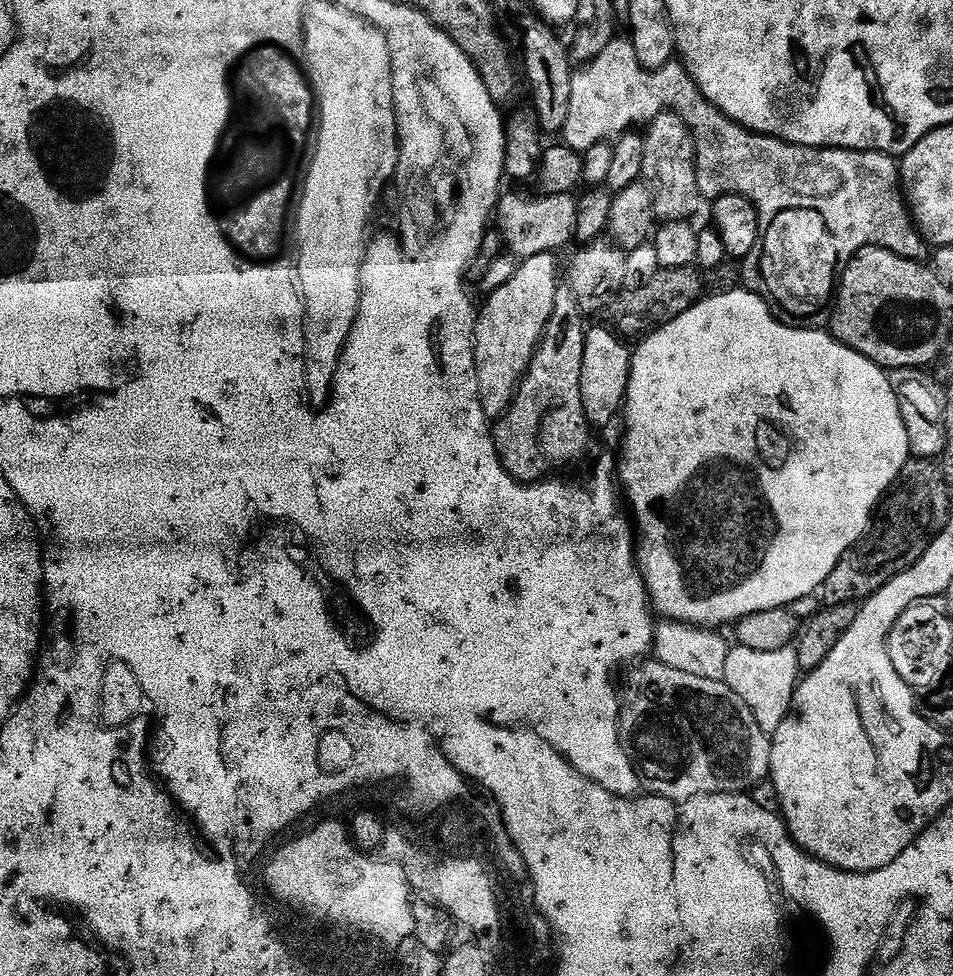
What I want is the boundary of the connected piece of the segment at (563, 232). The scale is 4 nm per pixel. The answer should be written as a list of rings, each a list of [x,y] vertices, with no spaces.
[[[573,193],[546,196],[535,200],[528,196],[524,204],[512,204],[512,200],[500,197],[494,210],[494,226],[502,234],[507,253],[523,262],[538,254],[556,252],[573,239],[577,226],[578,200]]]

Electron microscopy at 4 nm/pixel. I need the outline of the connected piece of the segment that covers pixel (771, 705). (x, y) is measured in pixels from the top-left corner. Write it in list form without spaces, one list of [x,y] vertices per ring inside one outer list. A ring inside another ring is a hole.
[[[732,646],[728,649],[724,676],[723,681],[728,687],[734,690],[742,701],[746,702],[746,706],[750,706],[754,718],[758,718],[758,726],[762,726],[764,732],[771,734],[778,730],[778,726],[782,726],[784,720],[789,719],[790,713],[793,711],[796,685],[802,679],[802,669],[798,662],[796,649],[792,646],[782,650],[750,650]]]

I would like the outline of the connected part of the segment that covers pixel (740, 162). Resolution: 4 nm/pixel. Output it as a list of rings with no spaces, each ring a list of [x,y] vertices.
[[[628,38],[611,40],[606,50],[598,54],[598,58],[573,71],[570,111],[562,140],[575,152],[583,154],[595,145],[624,136],[626,130],[638,129],[636,127],[639,124],[651,124],[663,112],[676,112],[682,122],[692,129],[692,141],[696,143],[696,177],[701,197],[711,202],[719,196],[744,196],[756,207],[761,229],[767,231],[761,235],[757,248],[742,261],[742,284],[747,291],[767,300],[772,311],[784,323],[793,326],[811,325],[812,319],[824,307],[829,307],[844,267],[856,257],[858,250],[866,246],[885,248],[907,260],[924,262],[929,259],[929,245],[906,207],[900,170],[893,157],[884,152],[858,152],[854,148],[807,148],[801,144],[788,144],[777,136],[749,132],[718,111],[700,93],[683,63],[671,62],[661,69],[644,69]]]

